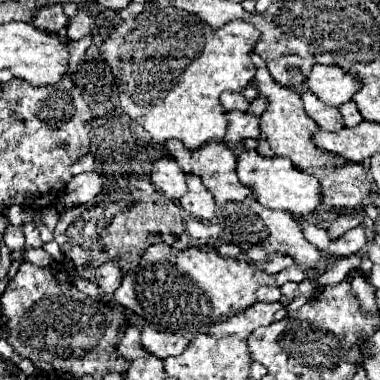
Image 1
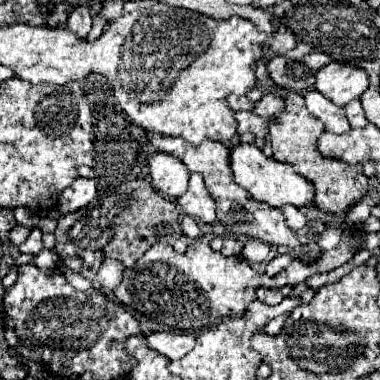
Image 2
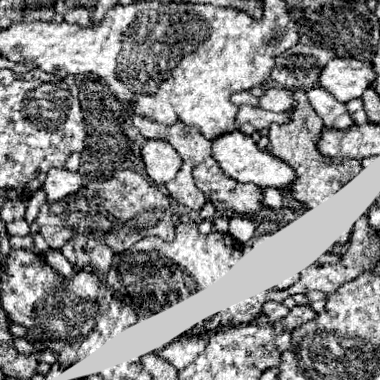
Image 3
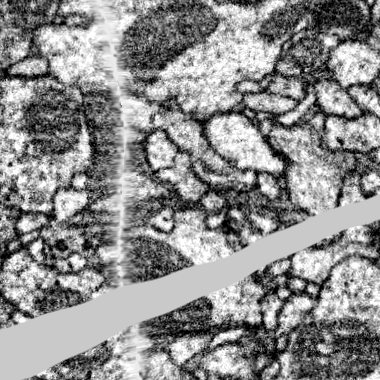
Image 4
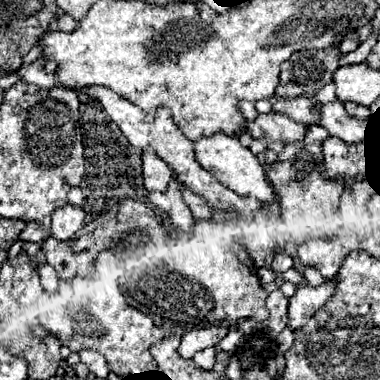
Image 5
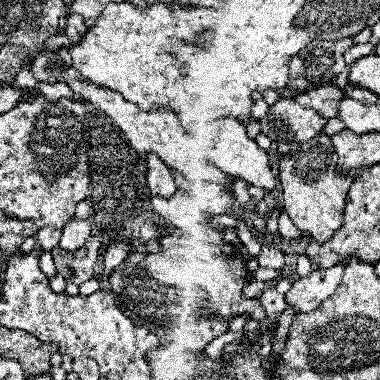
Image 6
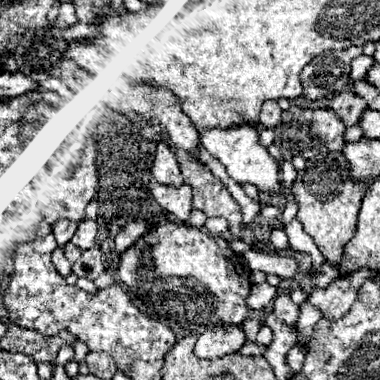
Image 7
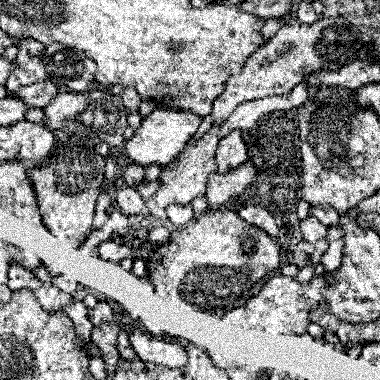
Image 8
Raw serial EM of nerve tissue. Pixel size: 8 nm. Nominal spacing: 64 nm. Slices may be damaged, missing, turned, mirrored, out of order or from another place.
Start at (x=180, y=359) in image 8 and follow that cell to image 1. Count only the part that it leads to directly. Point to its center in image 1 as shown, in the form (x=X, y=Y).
(x=160, y=345)

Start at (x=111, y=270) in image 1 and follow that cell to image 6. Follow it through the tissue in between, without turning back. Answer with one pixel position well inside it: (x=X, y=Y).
(x=117, y=254)

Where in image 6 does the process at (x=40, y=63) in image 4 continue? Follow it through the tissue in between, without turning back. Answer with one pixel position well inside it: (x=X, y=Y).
(x=53, y=92)

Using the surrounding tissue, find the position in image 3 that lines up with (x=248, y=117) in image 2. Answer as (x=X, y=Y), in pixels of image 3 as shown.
(x=243, y=110)

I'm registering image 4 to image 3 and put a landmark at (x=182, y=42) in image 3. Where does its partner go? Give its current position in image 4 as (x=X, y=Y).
(x=184, y=37)

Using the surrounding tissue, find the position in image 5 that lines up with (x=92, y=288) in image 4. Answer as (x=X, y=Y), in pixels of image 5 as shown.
(x=105, y=297)

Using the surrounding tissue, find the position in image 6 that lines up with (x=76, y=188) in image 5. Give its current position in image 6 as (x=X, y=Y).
(x=82, y=193)

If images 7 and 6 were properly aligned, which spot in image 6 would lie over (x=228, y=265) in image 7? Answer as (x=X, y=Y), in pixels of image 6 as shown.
(x=221, y=260)

